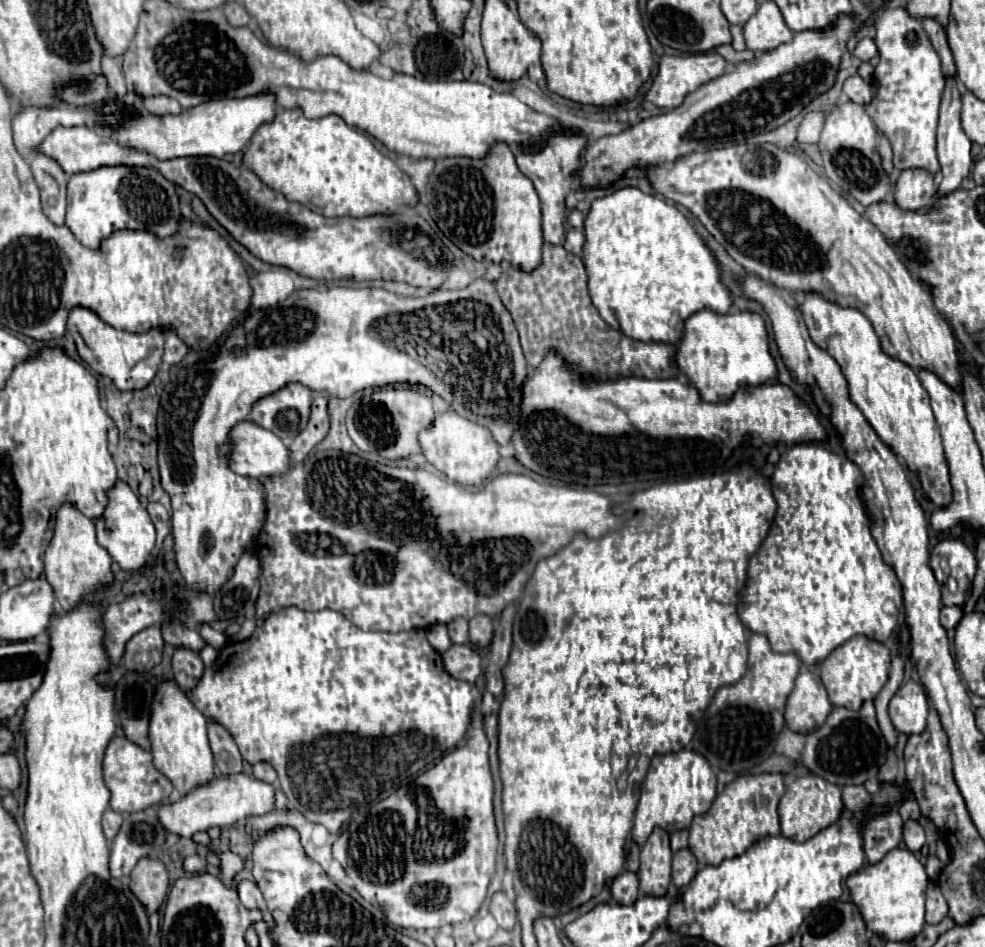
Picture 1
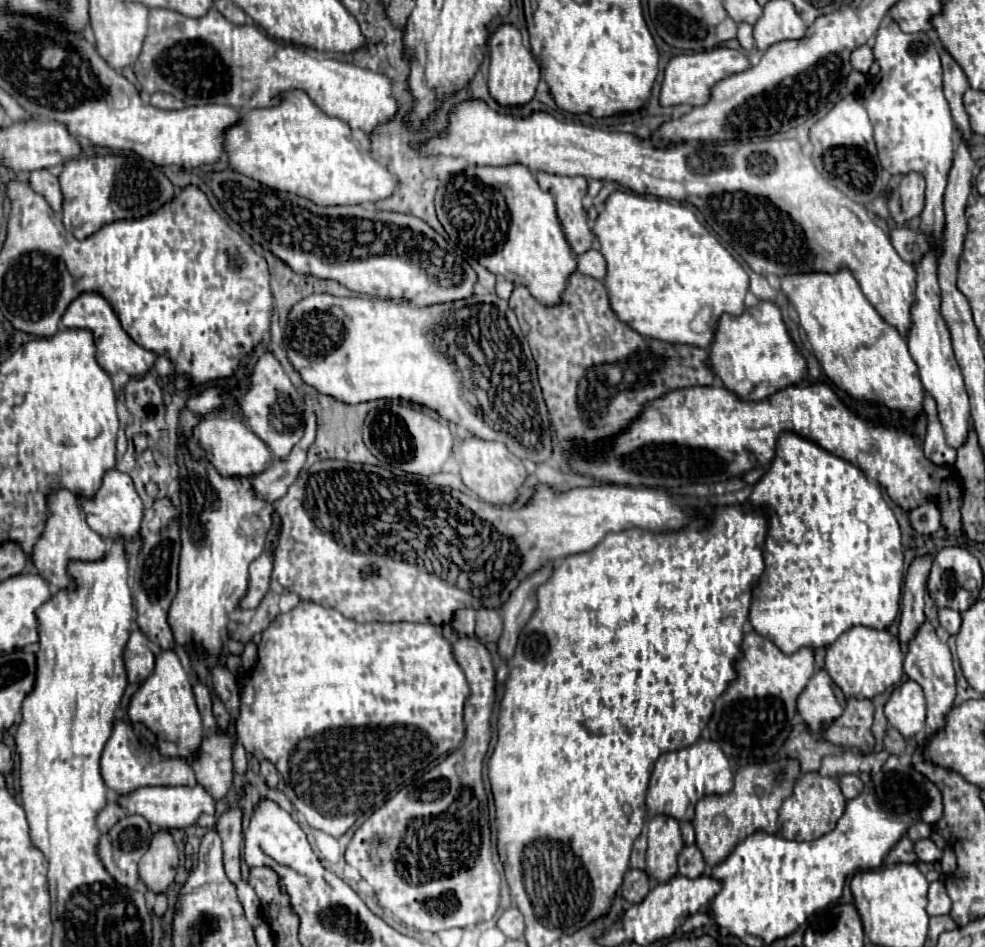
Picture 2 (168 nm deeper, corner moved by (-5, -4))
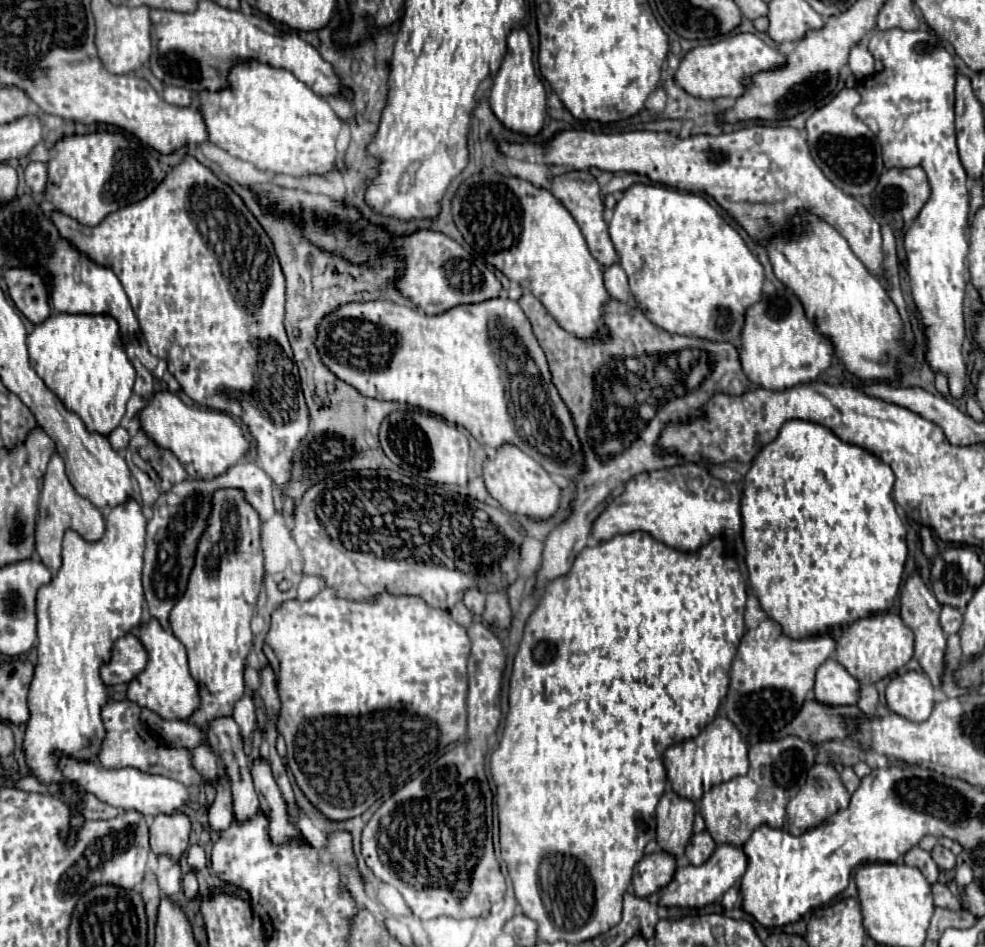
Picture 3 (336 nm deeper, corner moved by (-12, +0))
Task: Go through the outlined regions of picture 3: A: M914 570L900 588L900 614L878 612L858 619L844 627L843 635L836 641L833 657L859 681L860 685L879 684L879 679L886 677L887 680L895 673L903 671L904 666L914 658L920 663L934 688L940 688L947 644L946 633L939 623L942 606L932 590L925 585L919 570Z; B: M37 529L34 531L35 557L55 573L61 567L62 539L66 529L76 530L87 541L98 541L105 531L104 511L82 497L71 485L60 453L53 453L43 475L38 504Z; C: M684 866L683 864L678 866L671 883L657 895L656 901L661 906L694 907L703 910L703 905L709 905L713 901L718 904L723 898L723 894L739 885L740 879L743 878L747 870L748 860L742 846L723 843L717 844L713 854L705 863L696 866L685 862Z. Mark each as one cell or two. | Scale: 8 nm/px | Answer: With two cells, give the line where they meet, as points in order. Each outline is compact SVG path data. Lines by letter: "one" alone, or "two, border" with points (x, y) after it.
A: two, border (900, 614), (900, 618), (913, 633), (914, 657)
B: one
C: one

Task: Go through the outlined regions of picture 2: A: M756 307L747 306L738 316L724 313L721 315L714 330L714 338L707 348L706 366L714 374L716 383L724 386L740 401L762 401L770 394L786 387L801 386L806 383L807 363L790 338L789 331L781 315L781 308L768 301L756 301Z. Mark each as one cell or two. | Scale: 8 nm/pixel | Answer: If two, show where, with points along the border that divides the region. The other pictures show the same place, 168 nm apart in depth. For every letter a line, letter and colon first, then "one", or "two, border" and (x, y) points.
A: one

